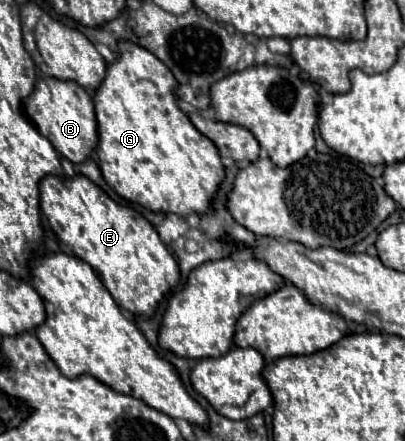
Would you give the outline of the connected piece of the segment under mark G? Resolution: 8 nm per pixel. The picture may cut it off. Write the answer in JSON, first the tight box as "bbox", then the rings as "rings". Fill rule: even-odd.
{"bbox":[93,43,223,215],"rings":[[[121,43],[121,47],[117,47],[117,59],[107,63],[107,73],[105,73],[105,79],[101,81],[101,85],[95,89],[93,93],[93,103],[95,103],[95,117],[97,117],[97,133],[99,133],[99,141],[97,141],[97,159],[99,159],[99,167],[101,167],[101,173],[105,177],[105,181],[109,183],[109,187],[115,189],[115,193],[131,203],[139,203],[143,205],[145,209],[151,209],[151,211],[161,211],[161,213],[177,213],[177,215],[189,215],[189,213],[197,213],[197,215],[205,215],[209,211],[209,203],[211,203],[211,197],[215,195],[217,191],[217,185],[221,183],[223,179],[223,165],[221,165],[221,157],[219,157],[219,151],[217,147],[213,145],[211,139],[207,139],[203,133],[199,133],[195,129],[195,125],[191,123],[191,119],[179,109],[179,103],[177,103],[177,83],[173,83],[173,75],[169,75],[169,69],[151,53],[151,51],[145,51],[145,47],[133,47],[133,43]]]}

